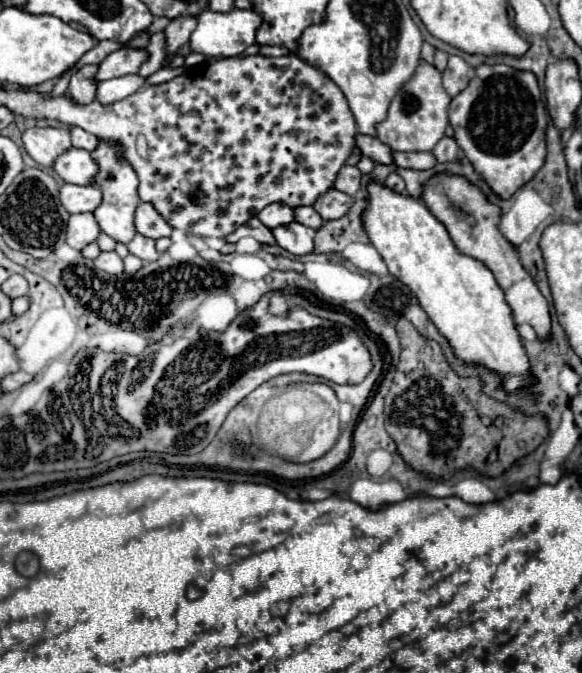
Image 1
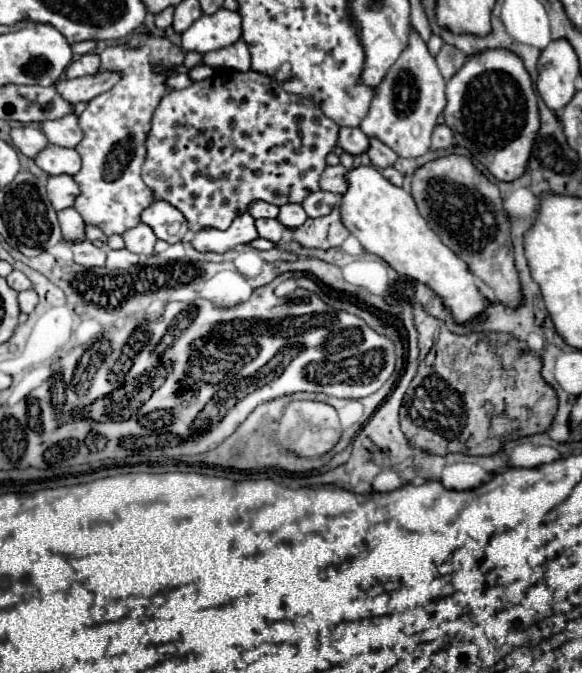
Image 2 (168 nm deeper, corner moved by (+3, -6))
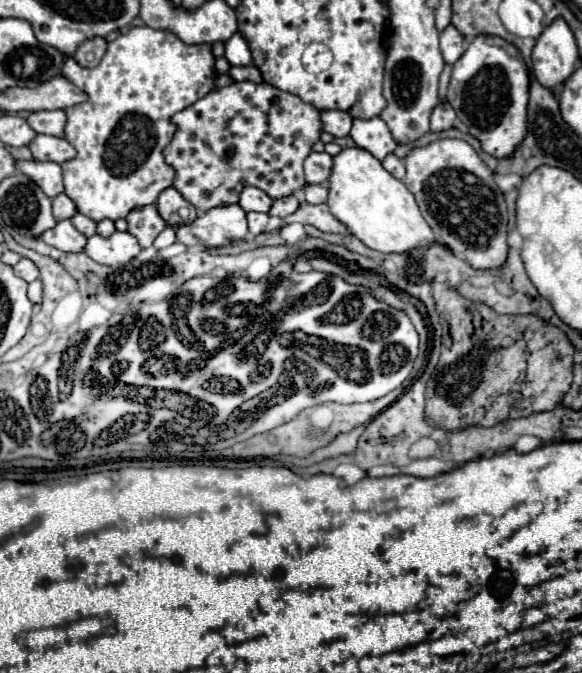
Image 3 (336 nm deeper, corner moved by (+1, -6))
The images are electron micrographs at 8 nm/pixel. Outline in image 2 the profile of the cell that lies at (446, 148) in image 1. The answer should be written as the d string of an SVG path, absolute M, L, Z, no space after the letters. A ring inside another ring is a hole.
M437 125L433 131L433 151L449 149L453 145L453 131L447 125Z

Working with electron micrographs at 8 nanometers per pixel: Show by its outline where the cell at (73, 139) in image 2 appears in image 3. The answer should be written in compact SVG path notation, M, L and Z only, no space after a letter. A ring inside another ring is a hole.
M55 109L55 111L35 111L27 117L27 123L35 133L45 133L45 135L55 135L63 137L63 127L65 127L65 111Z

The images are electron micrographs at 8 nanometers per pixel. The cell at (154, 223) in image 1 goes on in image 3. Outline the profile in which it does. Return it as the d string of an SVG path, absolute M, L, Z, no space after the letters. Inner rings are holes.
M167 187L159 199L159 213L161 217L173 227L173 225L181 225L181 223L191 223L197 217L195 207L175 189L175 187Z

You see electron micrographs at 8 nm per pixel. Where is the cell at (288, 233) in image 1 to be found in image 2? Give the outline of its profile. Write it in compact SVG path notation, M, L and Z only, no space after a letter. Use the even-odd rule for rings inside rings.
M257 219L255 225L259 231L259 237L269 239L273 243L279 243L283 237L283 231L285 231L285 227L277 219Z

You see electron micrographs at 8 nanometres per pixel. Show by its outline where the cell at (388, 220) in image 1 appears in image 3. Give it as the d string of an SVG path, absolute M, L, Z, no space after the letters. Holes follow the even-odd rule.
M345 147L341 153L333 155L333 167L327 183L327 205L331 213L367 247L383 253L405 253L435 241L413 193L363 147Z

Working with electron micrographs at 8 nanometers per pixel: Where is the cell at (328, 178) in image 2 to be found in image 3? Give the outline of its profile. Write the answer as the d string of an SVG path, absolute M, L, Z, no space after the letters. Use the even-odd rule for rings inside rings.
M311 151L303 163L303 169L307 183L325 183L331 171L331 155L327 155L325 151L323 153Z

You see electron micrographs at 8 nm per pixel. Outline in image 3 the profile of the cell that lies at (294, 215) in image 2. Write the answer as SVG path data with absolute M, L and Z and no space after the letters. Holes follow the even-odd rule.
M285 197L285 199L273 199L273 207L269 209L269 215L275 215L275 217L287 217L291 215L295 209L299 207L299 201L295 197Z

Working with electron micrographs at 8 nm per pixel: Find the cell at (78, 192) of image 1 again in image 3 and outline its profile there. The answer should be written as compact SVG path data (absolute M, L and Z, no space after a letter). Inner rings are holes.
M21 159L15 163L21 173L25 173L29 179L33 179L47 197L55 197L63 191L63 177L61 177L61 167L57 163L49 161L35 161L35 159Z

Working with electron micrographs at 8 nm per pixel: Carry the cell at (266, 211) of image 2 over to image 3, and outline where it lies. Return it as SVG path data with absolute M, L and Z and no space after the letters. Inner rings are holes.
M245 187L245 191L241 191L241 199L239 205L245 211L261 211L267 213L271 207L273 199L269 199L269 195L265 195L265 191L261 191L259 187Z

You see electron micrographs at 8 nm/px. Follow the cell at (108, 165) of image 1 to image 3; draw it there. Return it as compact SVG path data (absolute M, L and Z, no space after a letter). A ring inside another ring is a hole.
M147 25L131 27L109 43L107 53L97 67L81 67L73 57L67 57L61 75L87 95L85 103L65 109L65 139L77 149L77 155L61 165L65 193L75 201L79 213L87 215L95 223L103 219L117 221L127 217L133 207L157 201L159 193L173 185L173 167L165 163L163 155L175 135L171 117L217 89L215 55L211 45L187 45L177 39L177 35L151 29Z

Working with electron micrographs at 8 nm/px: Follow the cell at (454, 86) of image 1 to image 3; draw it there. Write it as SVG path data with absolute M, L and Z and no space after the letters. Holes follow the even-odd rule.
M445 27L445 31L441 31L441 53L445 63L455 63L465 51L465 37L453 27Z

